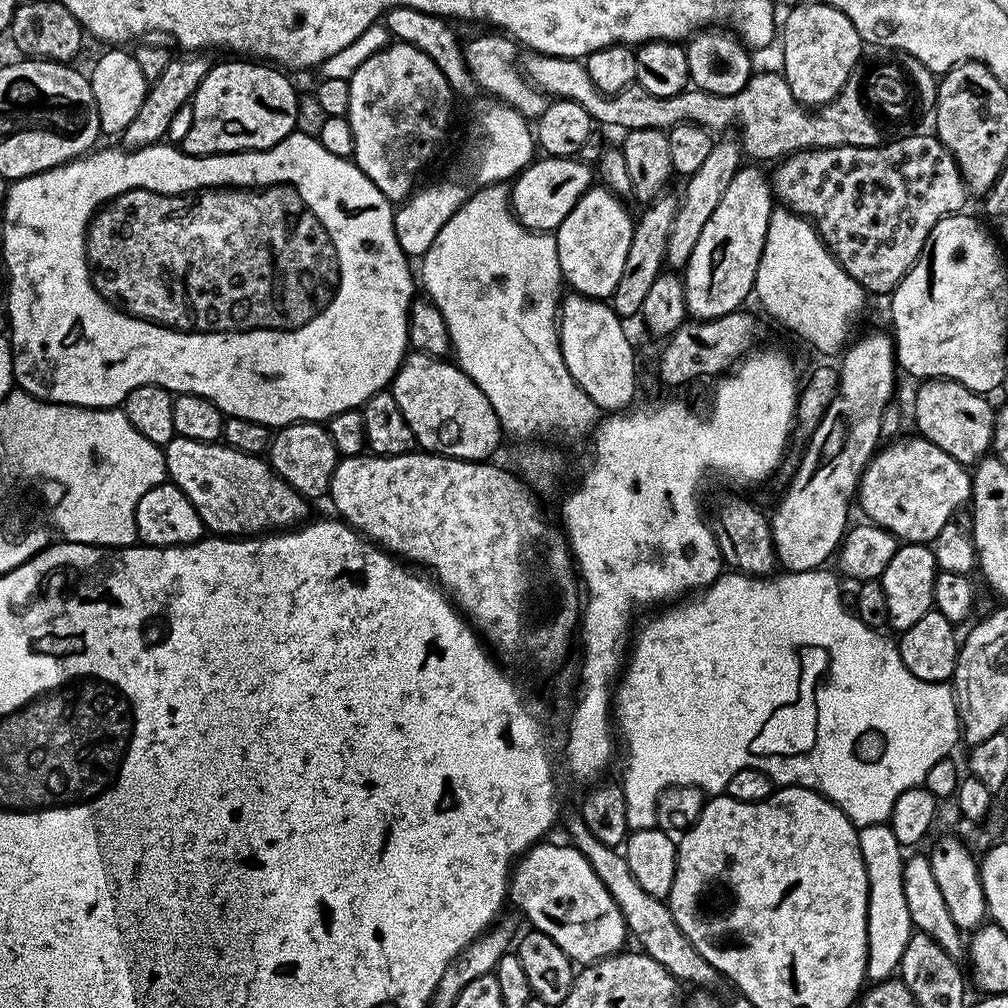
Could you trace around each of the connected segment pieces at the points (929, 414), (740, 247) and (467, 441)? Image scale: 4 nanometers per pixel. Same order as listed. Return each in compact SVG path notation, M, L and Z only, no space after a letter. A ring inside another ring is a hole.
M926 380L919 387L912 404L912 416L920 431L917 433L923 439L934 442L934 446L946 450L950 458L965 466L975 465L989 455L996 414L981 393L972 392L953 380Z
M741 167L734 174L718 210L710 214L710 222L702 226L694 254L682 272L689 317L697 320L717 320L737 311L744 299L753 295L755 274L766 242L768 219L774 209L772 186L767 175L756 168Z
M409 351L392 379L390 391L423 451L481 462L495 457L492 455L499 450L502 437L500 419L494 414L494 406L490 406L490 398L478 390L459 364L448 358Z

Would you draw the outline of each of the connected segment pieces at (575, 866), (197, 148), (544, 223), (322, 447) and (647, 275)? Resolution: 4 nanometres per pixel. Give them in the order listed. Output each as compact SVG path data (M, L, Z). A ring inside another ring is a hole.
M571 843L532 845L513 865L509 875L509 903L524 911L535 931L554 938L558 946L577 965L587 966L614 956L629 939L618 902L602 886L602 878L594 874L594 866Z
M224 58L221 64L213 63L209 67L206 78L202 78L202 82L197 86L196 93L192 95L192 121L190 122L190 130L186 130L186 138L182 142L182 147L186 154L191 156L221 156L227 152L258 152L261 148L272 148L278 142L282 142L292 132L297 131L296 124L296 88L287 80L285 73L279 67L269 66L264 62L253 62L248 58Z
M544 156L517 172L510 184L510 203L516 221L531 232L555 233L563 219L594 184L594 168L579 158Z
M301 420L298 424L285 424L277 432L280 433L271 437L266 448L266 459L272 465L272 471L309 502L315 502L319 496L327 497L338 459L327 427L320 422Z
M664 192L641 211L643 213L640 218L637 217L622 275L615 292L610 297L611 306L620 319L630 320L630 318L636 318L639 315L642 302L646 300L647 291L653 286L654 279L663 271L670 228L673 225L678 204L679 201L675 195L672 196L670 192Z

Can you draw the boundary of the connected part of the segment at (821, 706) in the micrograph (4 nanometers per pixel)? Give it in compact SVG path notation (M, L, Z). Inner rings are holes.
M821 566L805 572L785 571L784 576L776 574L771 578L746 576L739 570L725 571L707 588L660 610L665 612L658 613L640 633L635 633L637 636L636 640L634 636L630 648L630 659L623 665L622 675L614 689L614 724L622 741L622 752L624 748L628 755L622 787L629 829L657 827L656 800L666 789L698 787L708 794L720 794L727 789L730 778L743 768L762 770L780 786L799 786L820 793L842 809L857 826L883 824L892 815L898 796L923 785L926 774L930 774L930 766L945 759L951 753L948 751L956 743L961 743L956 719L956 693L947 683L931 684L922 682L922 678L914 678L914 674L906 670L906 662L902 662L897 641L887 640L883 631L863 624L855 611L844 605L840 597L841 577L828 570Z

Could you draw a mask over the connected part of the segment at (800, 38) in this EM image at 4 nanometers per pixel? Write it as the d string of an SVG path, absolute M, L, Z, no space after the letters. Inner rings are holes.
M817 1L792 9L785 22L783 19L781 42L784 64L782 75L790 86L794 98L808 108L820 107L820 105L827 104L836 98L837 94L841 92L842 86L845 85L846 78L859 65L858 58L861 50L864 50L860 35L854 29L850 18L847 18L841 11L834 10L833 7Z

